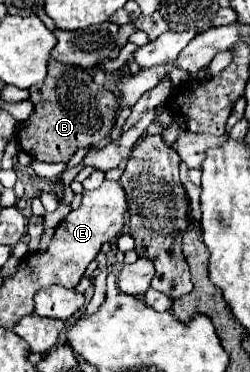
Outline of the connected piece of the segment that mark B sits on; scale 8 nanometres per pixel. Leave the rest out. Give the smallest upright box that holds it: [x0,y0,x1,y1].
[17,59,117,163]

